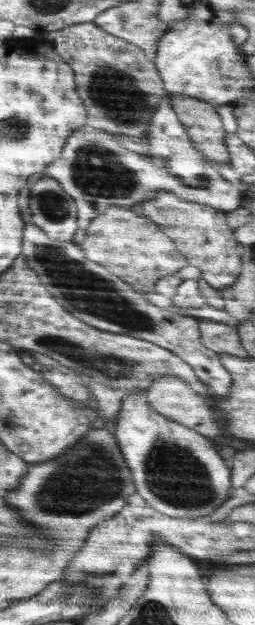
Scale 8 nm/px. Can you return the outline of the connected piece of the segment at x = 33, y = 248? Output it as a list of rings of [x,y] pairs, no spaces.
[[[26,221],[22,232],[21,255],[26,256],[30,270],[38,274],[42,286],[74,318],[98,330],[125,334],[171,350],[193,368],[196,376],[211,388],[215,396],[227,395],[232,375],[222,366],[217,353],[200,342],[199,320],[196,317],[154,306],[119,276],[114,276],[97,262],[86,260],[77,240],[54,240],[30,221]]]

